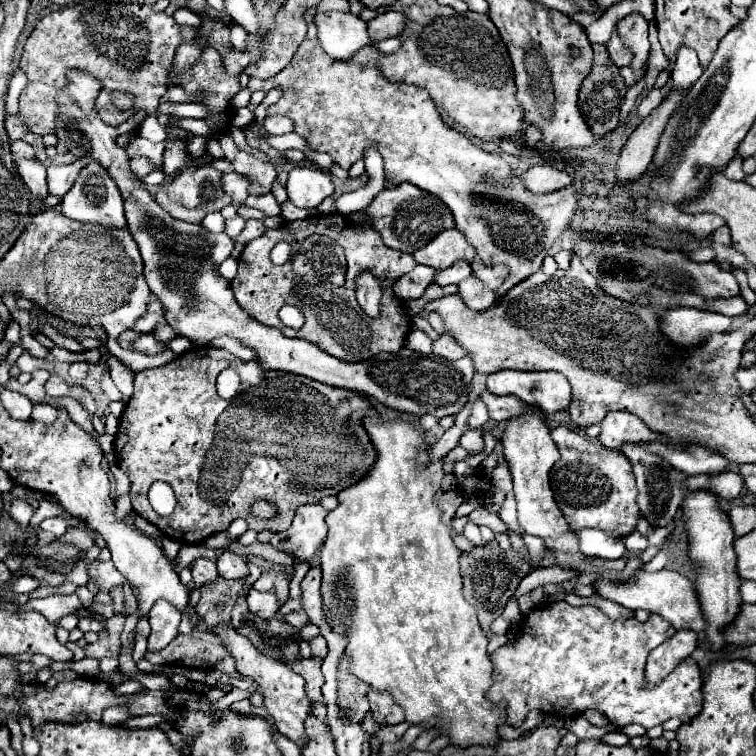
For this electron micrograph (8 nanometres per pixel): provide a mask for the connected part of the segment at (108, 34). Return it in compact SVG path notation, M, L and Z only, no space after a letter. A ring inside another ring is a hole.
M84 1L60 11L54 11L38 21L34 31L30 33L24 53L22 53L22 69L26 71L28 85L20 95L20 115L36 135L54 133L54 115L58 111L56 95L68 85L66 73L70 69L80 69L92 77L96 77L102 83L102 89L96 97L96 113L102 121L108 125L120 125L122 121L130 119L134 113L144 111L146 115L154 113L158 107L158 99L166 93L166 81L168 81L168 63L172 63L174 49L184 41L192 39L194 27L178 25L170 15L156 13L152 5L138 5L138 3L114 3L114 1ZM114 91L126 91L136 97L136 103L132 109L118 109L112 103Z

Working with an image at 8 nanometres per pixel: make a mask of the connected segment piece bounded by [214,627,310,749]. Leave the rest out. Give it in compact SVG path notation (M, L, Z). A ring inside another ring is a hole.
M216 627L214 631L218 635L222 635L226 649L236 659L238 671L242 675L256 677L258 685L262 687L264 707L268 709L270 717L274 719L276 729L304 749L308 745L308 735L306 735L306 729L304 729L304 721L310 715L310 701L308 701L308 697L304 693L304 679L300 675L296 675L290 667L284 667L284 663L274 663L272 659L260 655L260 651L256 651L246 637L242 637L240 633L236 633L234 627Z

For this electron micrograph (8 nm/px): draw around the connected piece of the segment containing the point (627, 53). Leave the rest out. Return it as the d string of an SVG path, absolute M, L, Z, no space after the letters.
M614 29L610 41L606 43L606 49L608 49L610 59L614 61L616 67L626 67L626 65L630 65L632 59L634 59L634 57L632 57L632 49L630 49L622 39L620 39L618 29Z

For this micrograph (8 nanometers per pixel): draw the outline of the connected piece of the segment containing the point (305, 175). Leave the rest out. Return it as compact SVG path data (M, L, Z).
M294 167L288 175L286 191L296 207L316 209L334 193L334 183L328 173L318 171L316 167Z

